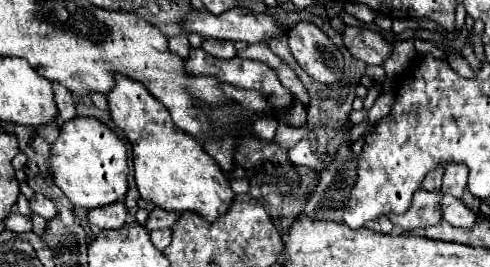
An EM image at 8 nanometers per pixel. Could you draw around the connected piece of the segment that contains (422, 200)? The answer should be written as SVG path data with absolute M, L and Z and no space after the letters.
M418 190L416 198L412 200L412 206L408 208L408 212L404 212L404 214L388 214L388 218L396 226L404 228L404 232L434 226L436 222L442 220L440 202L442 202L442 194Z

